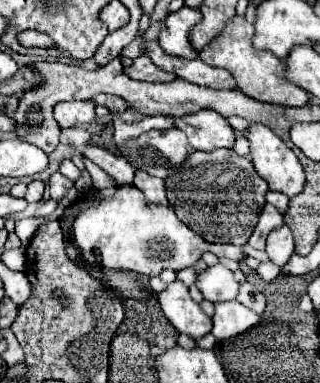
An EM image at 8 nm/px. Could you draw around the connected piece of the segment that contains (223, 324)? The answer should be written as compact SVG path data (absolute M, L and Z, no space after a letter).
M223 301L215 305L211 333L215 335L215 339L225 341L247 331L257 323L259 323L259 315L247 309L245 305L241 305L239 301Z

